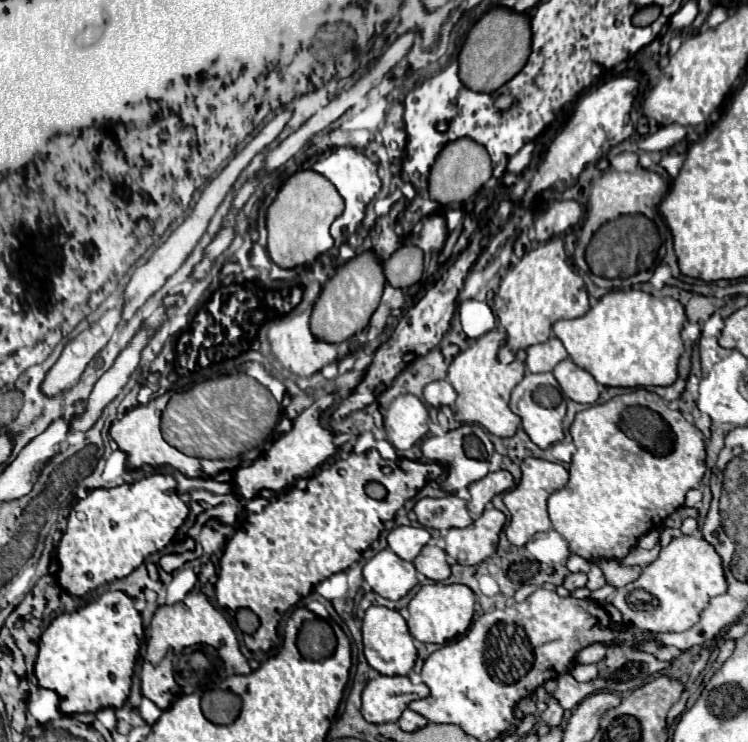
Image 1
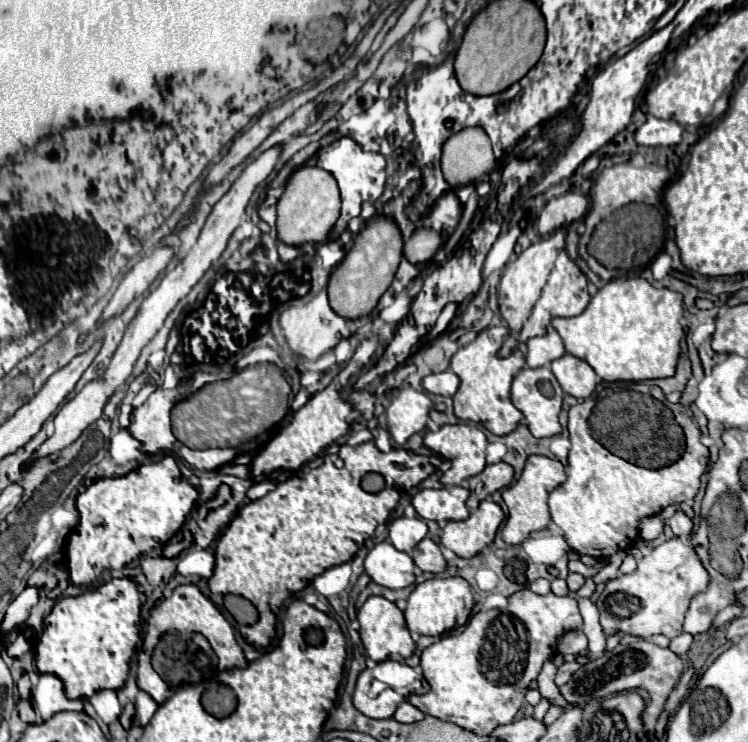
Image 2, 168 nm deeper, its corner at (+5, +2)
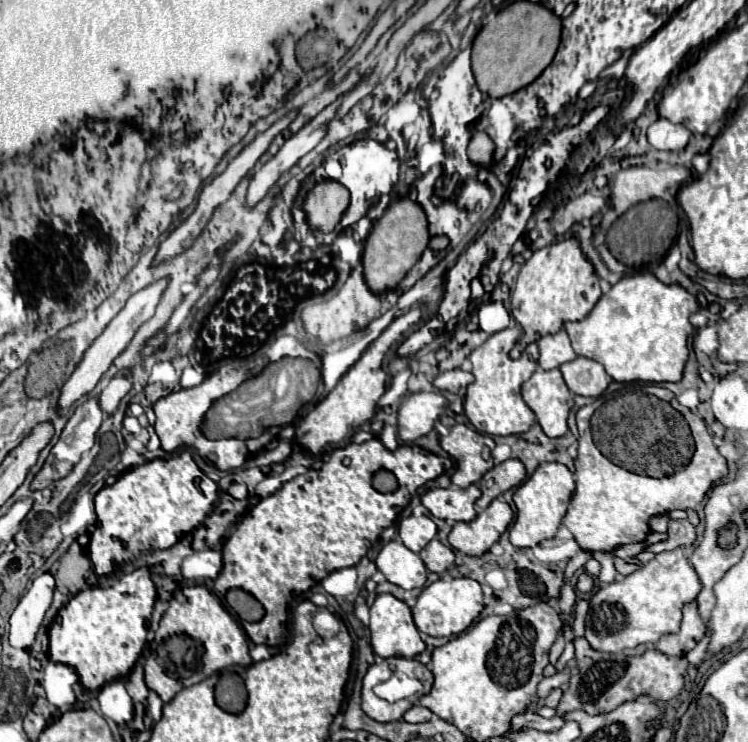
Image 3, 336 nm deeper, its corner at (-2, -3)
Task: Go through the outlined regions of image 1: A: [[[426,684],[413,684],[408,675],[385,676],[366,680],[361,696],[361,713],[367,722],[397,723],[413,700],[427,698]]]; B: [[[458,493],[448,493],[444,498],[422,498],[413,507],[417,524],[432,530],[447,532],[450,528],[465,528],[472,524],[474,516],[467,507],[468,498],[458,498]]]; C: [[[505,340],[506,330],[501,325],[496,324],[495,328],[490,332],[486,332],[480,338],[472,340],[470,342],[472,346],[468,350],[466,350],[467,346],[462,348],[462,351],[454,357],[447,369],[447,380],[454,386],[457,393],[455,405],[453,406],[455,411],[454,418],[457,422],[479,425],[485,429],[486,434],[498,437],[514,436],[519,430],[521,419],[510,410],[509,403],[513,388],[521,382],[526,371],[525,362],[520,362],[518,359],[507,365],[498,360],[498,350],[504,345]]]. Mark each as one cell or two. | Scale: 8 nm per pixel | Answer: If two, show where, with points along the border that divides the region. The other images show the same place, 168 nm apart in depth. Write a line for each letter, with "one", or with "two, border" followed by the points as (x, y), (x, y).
A: one
B: one
C: one

